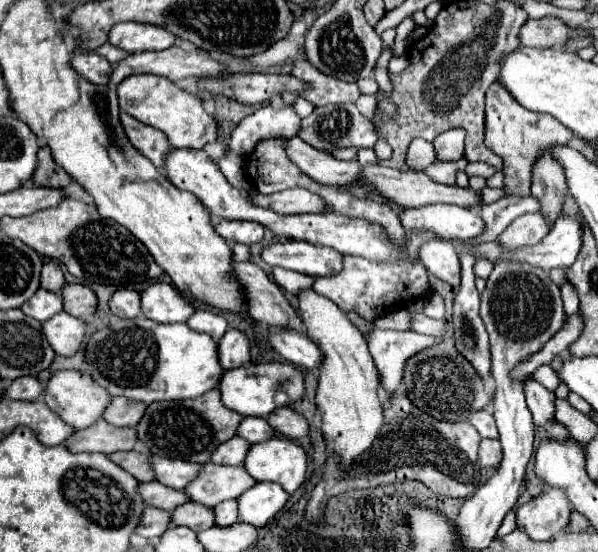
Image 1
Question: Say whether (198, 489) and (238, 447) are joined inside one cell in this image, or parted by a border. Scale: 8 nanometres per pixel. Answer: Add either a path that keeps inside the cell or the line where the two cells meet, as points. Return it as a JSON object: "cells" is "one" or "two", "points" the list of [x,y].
{"cells":"two","points":[[211,461],[215,464],[220,465],[244,467]]}

